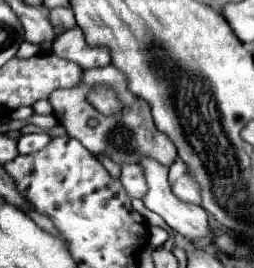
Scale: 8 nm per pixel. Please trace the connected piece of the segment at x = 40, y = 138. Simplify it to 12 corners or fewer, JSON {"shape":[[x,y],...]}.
{"shape":[[45,133],[19,137],[21,155],[41,151],[51,137]]}

